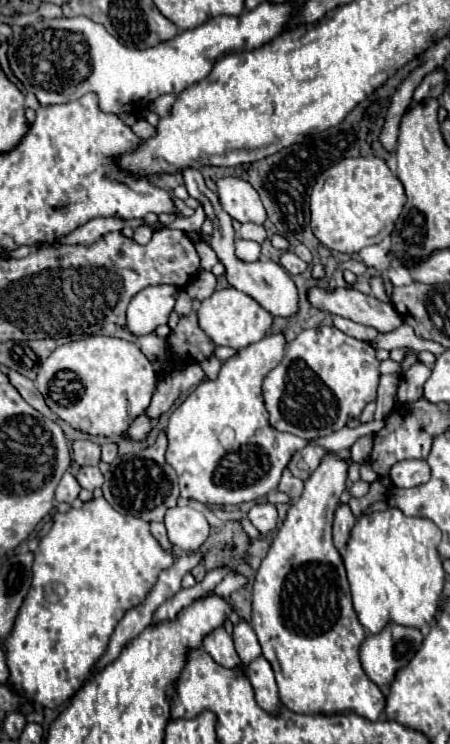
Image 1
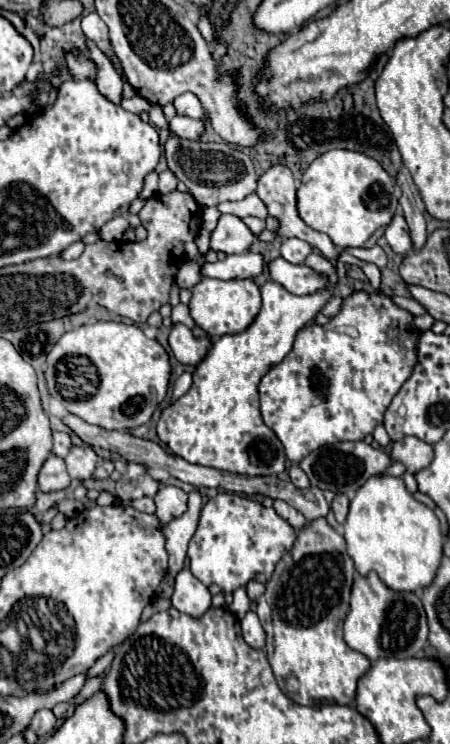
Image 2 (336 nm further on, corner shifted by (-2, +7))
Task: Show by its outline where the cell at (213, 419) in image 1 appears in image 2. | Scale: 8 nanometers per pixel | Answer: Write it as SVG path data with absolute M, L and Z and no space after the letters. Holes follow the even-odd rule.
M316 251L310 253L306 257L306 265L314 265L314 271L328 279L324 291L316 291L312 295L298 297L298 295L284 291L284 287L276 285L274 281L266 281L260 287L262 309L258 311L258 315L250 323L250 327L244 329L242 333L218 337L214 341L210 353L206 355L206 359L196 367L194 383L192 383L190 391L186 395L182 395L180 399L176 399L174 403L170 403L162 411L162 417L158 421L158 437L174 455L178 455L190 463L196 463L196 465L214 467L214 469L222 469L222 471L230 471L230 473L240 473L240 475L278 475L284 471L286 455L284 455L282 443L278 441L274 431L264 425L262 415L260 415L258 383L270 371L270 367L278 365L290 353L296 333L308 321L314 319L314 315L324 307L324 303L332 297L332 293L338 285L336 267L332 265L332 261L328 261L320 253L316 253Z

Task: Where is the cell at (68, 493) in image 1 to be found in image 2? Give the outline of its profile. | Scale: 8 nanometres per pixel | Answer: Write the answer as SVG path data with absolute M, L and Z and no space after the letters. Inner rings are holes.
M50 455L42 469L40 469L40 475L38 475L38 489L40 491L60 491L60 489L66 489L70 485L70 477L66 473L66 465L64 465L64 459L56 457L56 455Z

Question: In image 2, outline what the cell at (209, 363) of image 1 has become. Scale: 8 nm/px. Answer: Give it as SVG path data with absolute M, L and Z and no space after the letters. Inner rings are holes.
M178 303L174 309L172 309L172 323L182 323L182 325L188 325L188 327L194 327L194 319L190 317L190 311L188 311L188 305L184 303Z

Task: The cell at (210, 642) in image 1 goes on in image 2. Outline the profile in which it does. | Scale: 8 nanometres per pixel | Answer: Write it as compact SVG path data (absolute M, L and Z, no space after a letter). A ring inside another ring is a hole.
M182 569L176 575L174 583L174 595L172 595L172 605L188 613L192 617L200 617L208 607L210 607L212 595L204 583L200 583L188 569Z

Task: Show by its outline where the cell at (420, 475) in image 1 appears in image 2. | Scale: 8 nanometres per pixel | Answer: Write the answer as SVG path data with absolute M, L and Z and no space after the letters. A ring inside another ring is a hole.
M404 437L394 443L390 457L392 457L392 461L404 463L408 473L418 473L420 469L424 469L432 463L434 451L432 451L432 445L424 443L422 439Z

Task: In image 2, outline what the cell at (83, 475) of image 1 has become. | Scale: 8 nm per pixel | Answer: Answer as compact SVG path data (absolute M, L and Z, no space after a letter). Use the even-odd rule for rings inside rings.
M72 445L66 459L66 469L70 479L80 479L80 481L90 481L98 463L98 455L90 447L76 447Z

